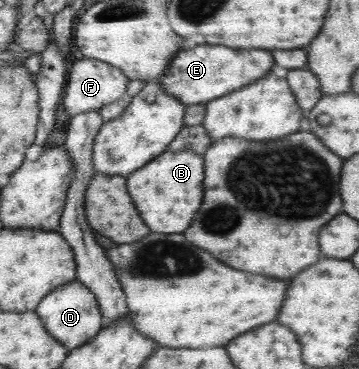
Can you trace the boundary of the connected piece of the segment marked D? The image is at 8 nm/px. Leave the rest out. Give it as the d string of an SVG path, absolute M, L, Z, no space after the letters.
M79 279L60 286L43 301L35 311L42 317L47 330L70 351L90 343L104 328L105 320L97 295Z

